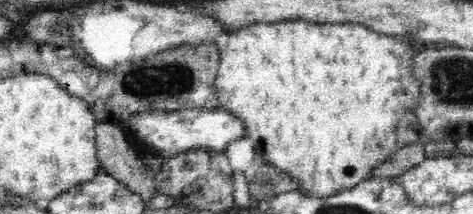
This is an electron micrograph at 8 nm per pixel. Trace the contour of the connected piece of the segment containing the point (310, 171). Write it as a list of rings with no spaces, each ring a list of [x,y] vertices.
[[[283,17],[282,20],[278,21],[255,21],[250,22],[249,24],[240,26],[237,30],[234,30],[230,33],[225,39],[224,43],[220,48],[220,59],[219,66],[217,69],[217,78],[215,79],[215,91],[216,91],[216,99],[219,101],[221,107],[226,109],[228,112],[234,113],[236,116],[240,116],[242,120],[246,122],[248,125],[248,129],[250,129],[250,139],[256,143],[256,150],[259,156],[263,157],[264,163],[276,166],[293,174],[293,176],[297,176],[299,180],[301,180],[301,188],[306,189],[308,192],[314,192],[320,196],[327,196],[327,194],[332,194],[336,189],[346,188],[347,185],[358,184],[360,180],[366,180],[366,178],[370,178],[370,170],[378,164],[378,162],[384,162],[388,156],[392,156],[394,152],[398,152],[400,148],[404,148],[404,146],[408,146],[410,144],[416,143],[420,140],[420,131],[421,125],[420,121],[417,119],[417,110],[421,107],[422,100],[424,98],[424,94],[422,93],[422,78],[418,77],[418,56],[421,55],[422,50],[427,48],[429,45],[422,39],[411,37],[408,35],[404,35],[401,33],[384,33],[378,32],[377,29],[370,28],[365,21],[318,21],[316,24],[316,20],[310,20],[308,17]]]

